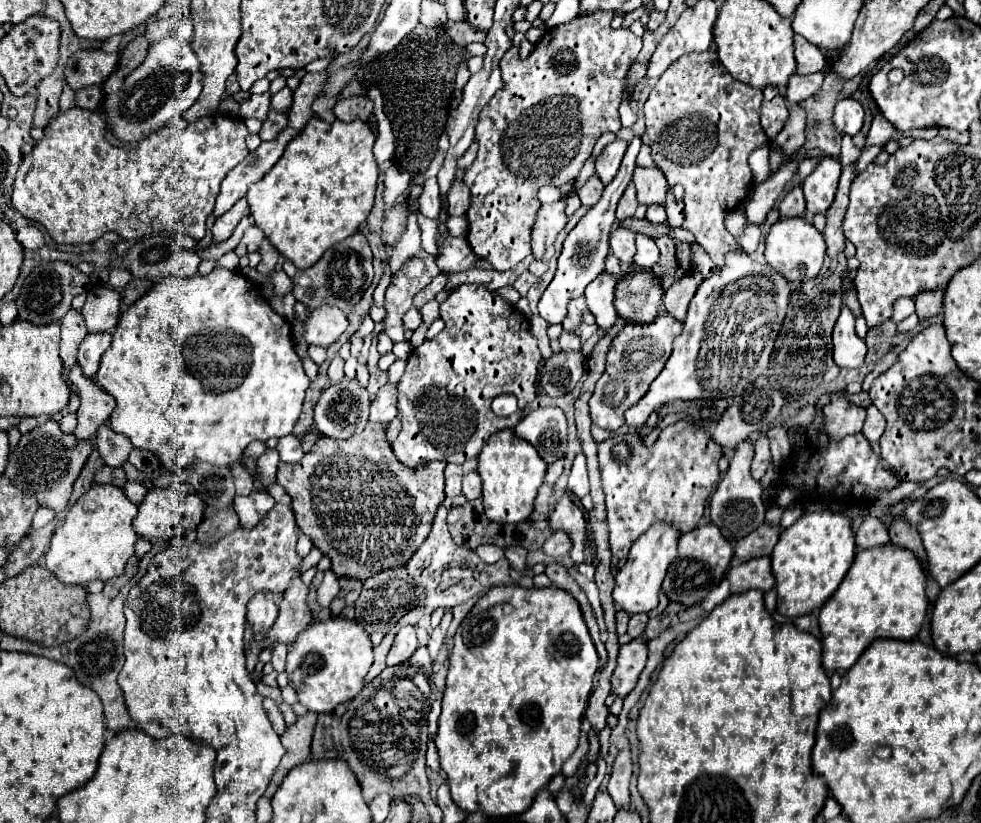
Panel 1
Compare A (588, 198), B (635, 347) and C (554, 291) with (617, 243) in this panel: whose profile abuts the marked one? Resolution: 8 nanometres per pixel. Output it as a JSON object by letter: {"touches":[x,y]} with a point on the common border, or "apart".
{"A":"apart","B":"apart","C":{"touches":[609,237]}}

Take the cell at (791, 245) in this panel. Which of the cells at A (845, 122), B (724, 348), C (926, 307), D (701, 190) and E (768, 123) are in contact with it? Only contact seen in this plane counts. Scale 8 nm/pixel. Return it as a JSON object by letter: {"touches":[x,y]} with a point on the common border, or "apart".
{"A":"apart","B":{"touches":[778,273]},"C":"apart","D":"apart","E":"apart"}

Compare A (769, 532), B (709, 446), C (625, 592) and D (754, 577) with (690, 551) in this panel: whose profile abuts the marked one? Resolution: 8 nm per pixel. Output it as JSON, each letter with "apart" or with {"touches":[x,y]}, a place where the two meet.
{"A":{"touches":[733,552]},"B":{"touches":[689,531]},"C":{"touches":[670,563]},"D":{"touches":[728,569]}}

